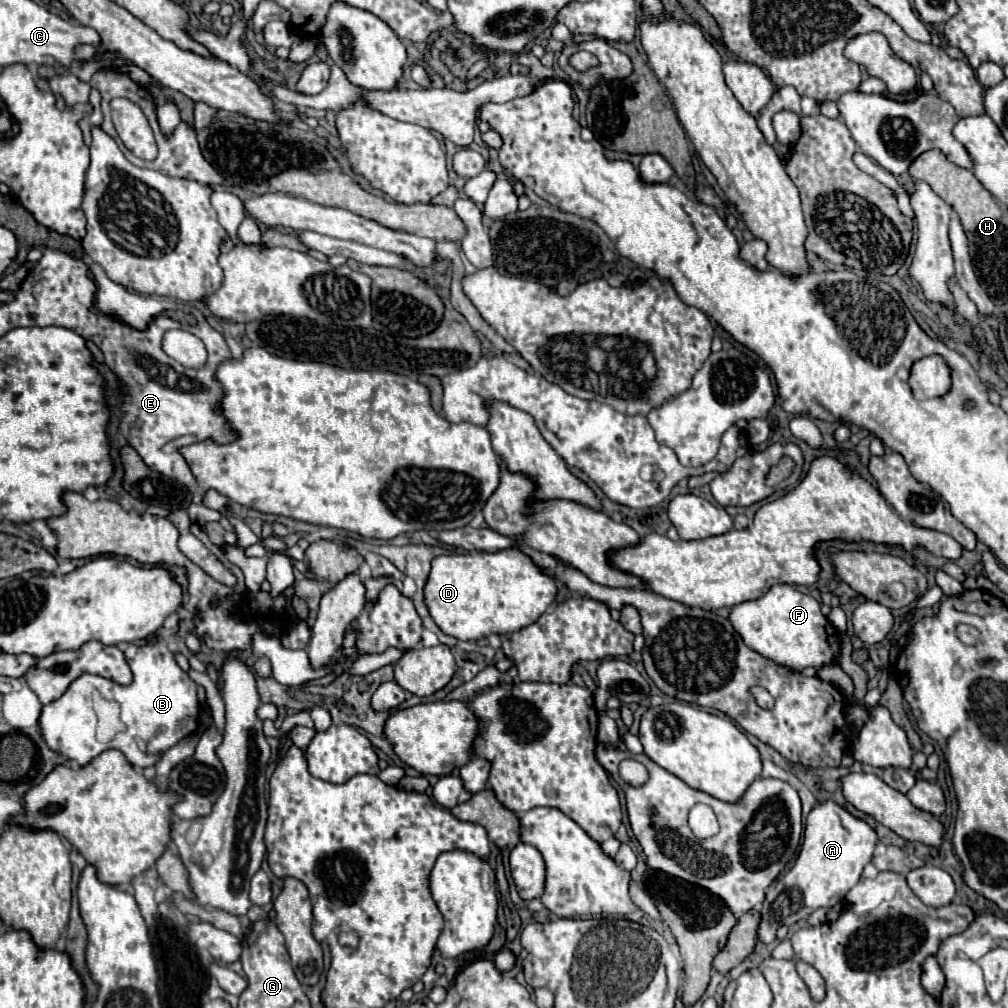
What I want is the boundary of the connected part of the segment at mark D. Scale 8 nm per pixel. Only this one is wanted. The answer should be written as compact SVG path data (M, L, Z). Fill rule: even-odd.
M510 545L508 549L502 551L472 551L472 553L462 553L462 555L442 555L436 557L432 563L430 579L424 589L426 605L436 621L436 625L450 637L462 639L462 641L476 641L482 637L488 637L492 633L506 635L510 631L518 631L534 619L538 619L554 601L556 601L556 579L550 577L542 567L534 563L532 557L528 557L518 545Z

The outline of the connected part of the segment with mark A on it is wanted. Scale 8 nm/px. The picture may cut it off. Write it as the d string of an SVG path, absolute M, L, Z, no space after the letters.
M832 799L816 803L806 819L804 843L794 867L782 879L778 879L772 893L766 895L758 941L770 943L776 939L776 929L780 925L792 925L808 917L818 907L834 907L840 903L844 895L858 883L862 869L872 861L876 845L878 835L866 821L854 817Z

